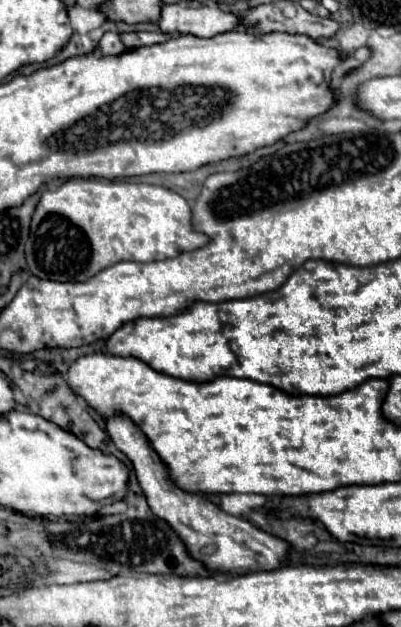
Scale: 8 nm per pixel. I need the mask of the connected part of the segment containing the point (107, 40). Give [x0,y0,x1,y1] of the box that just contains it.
[98,32,126,56]

